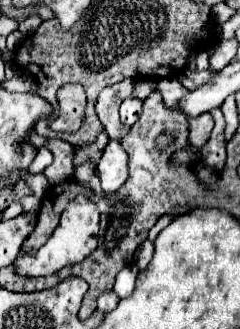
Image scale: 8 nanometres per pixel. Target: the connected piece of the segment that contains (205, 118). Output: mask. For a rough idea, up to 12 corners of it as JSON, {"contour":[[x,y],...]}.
{"contour":[[211,114],[189,118],[189,144],[199,150],[213,130]]}

